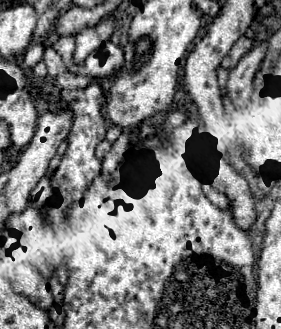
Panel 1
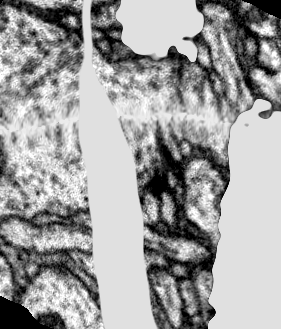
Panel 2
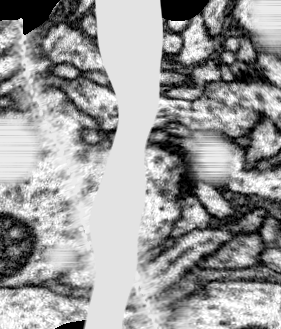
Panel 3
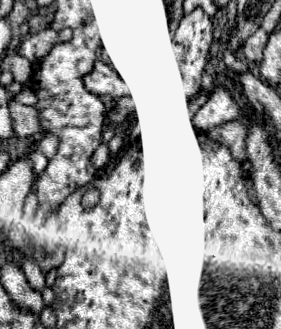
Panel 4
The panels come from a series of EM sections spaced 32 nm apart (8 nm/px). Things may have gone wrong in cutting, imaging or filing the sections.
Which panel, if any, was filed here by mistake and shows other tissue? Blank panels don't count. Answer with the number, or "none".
none

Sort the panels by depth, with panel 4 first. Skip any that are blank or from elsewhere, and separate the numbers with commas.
4, 3, 2, 1

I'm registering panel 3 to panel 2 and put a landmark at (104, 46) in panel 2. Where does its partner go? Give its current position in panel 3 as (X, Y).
(7, 101)

